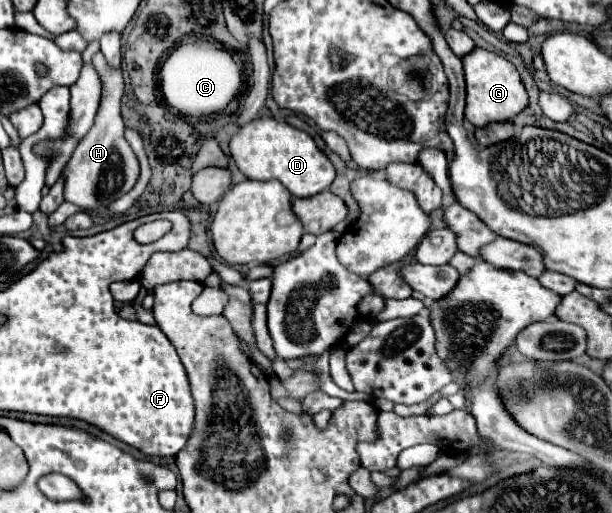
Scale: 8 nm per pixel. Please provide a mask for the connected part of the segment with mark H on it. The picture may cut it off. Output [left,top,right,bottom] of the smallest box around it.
[61,51,139,211]

